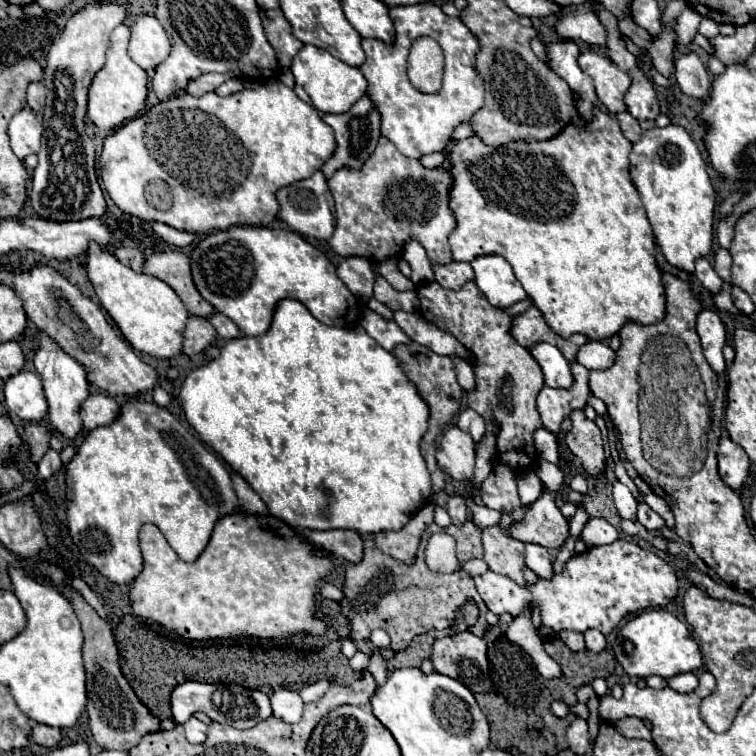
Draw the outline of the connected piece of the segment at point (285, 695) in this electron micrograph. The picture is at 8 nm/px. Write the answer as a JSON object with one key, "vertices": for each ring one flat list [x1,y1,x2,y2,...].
{"vertices":[[275,691,271,695,271,705,273,705,273,715,283,719,285,723,297,723,303,713,303,701,297,691]]}

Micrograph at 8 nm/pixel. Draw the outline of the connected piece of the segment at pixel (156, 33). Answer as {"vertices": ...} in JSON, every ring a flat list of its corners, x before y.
{"vertices":[[141,15,135,19,131,27,129,57,141,69,151,75,151,71,169,55,169,49,171,45,167,33,153,15]]}

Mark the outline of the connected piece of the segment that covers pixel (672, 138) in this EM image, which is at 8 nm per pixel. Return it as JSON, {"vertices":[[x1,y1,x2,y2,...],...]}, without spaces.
{"vertices":[[679,125,655,127,645,131,633,145,629,161,631,181,645,205,657,245,661,247,669,265,693,273,695,261,707,257,713,247,715,213,715,191,697,145]]}

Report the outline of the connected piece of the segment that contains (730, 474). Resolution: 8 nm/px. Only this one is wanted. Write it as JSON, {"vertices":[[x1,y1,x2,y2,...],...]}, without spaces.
{"vertices":[[723,437,717,449,717,463,719,463,721,479,729,487,739,489,749,473,749,457,743,451,743,447,733,443,729,437]]}

